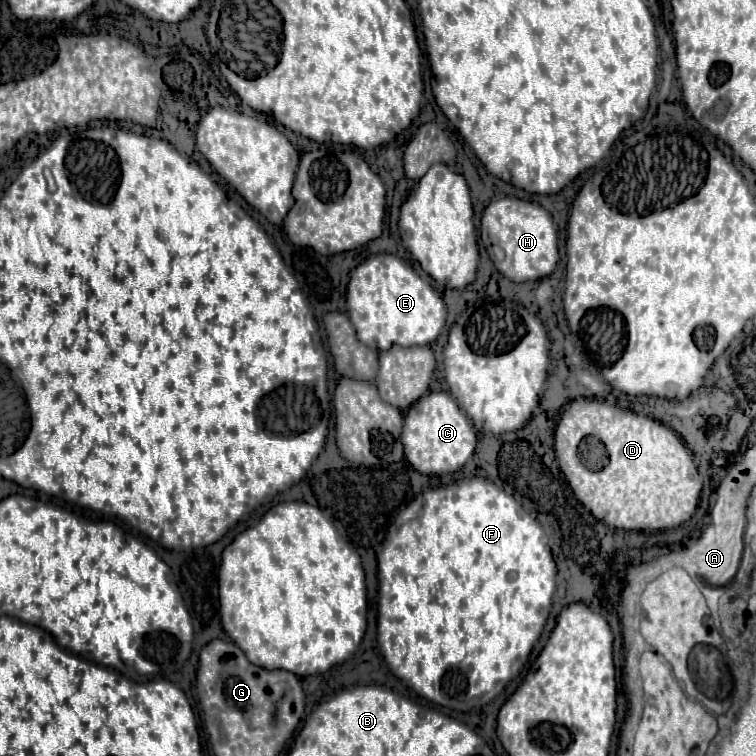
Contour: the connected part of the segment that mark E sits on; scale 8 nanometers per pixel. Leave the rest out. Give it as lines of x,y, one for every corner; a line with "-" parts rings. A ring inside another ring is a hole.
372,255
360,263
350,273
346,303
356,337
374,351
386,351
392,345
432,345
446,325
446,305
440,293
396,255

